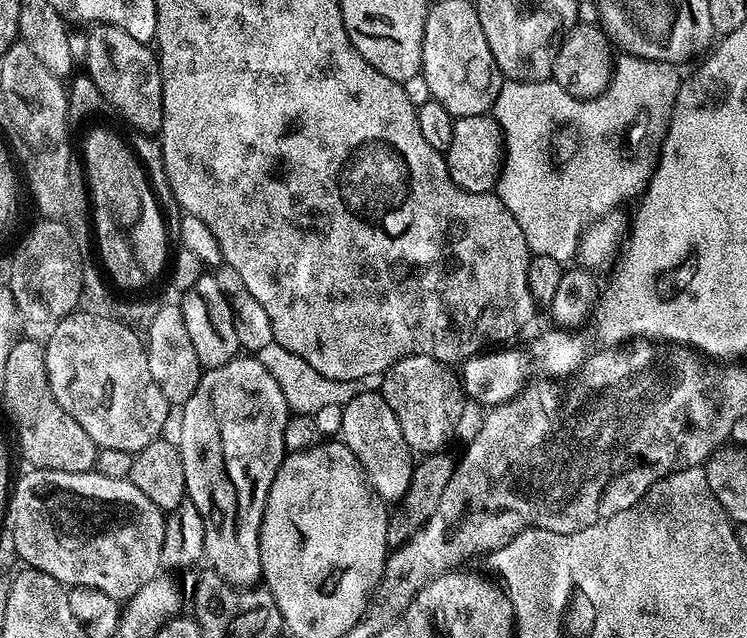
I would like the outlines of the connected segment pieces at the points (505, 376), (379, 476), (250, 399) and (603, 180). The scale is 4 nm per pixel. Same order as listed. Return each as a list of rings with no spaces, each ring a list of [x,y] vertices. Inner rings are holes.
[[[552,331],[556,332],[544,332],[537,340],[530,341],[528,349],[514,348],[502,354],[485,350],[463,361],[458,375],[465,397],[472,402],[477,400],[483,406],[495,406],[512,400],[533,378],[568,378],[579,372],[586,360],[583,342],[573,331]]]
[[[379,391],[360,392],[342,408],[342,426],[339,439],[358,458],[362,470],[368,476],[372,488],[385,502],[397,502],[410,486],[414,467],[414,453],[408,448],[406,439],[394,411],[386,404]],[[413,459],[413,460],[412,460]]]
[[[238,354],[230,362],[226,362],[226,366],[218,366],[217,368],[201,371],[198,390],[194,390],[194,394],[190,394],[188,401],[182,405],[181,412],[184,413],[180,416],[180,440],[178,439],[178,447],[184,473],[186,474],[187,499],[191,500],[194,506],[198,506],[198,514],[202,514],[202,526],[206,530],[203,559],[206,561],[206,564],[208,560],[207,567],[211,571],[217,572],[228,584],[233,586],[255,585],[261,579],[260,527],[264,517],[264,507],[268,501],[270,486],[274,482],[274,478],[280,469],[280,463],[283,462],[286,455],[284,443],[282,442],[282,434],[286,434],[286,422],[290,415],[286,394],[282,394],[281,388],[278,387],[278,382],[274,382],[274,377],[270,375],[270,370],[266,370],[266,366],[262,366],[262,362],[255,355]]]
[[[620,54],[615,57],[612,77],[604,93],[601,96],[592,96],[589,100],[579,100],[570,94],[566,94],[566,90],[562,90],[562,86],[558,86],[556,81],[551,78],[538,82],[505,79],[501,83],[500,93],[491,110],[491,115],[504,134],[504,162],[494,192],[495,195],[500,197],[500,201],[506,206],[506,210],[510,210],[510,214],[514,214],[518,226],[522,226],[522,234],[526,238],[528,250],[532,256],[545,256],[561,262],[569,261],[572,257],[575,257],[576,247],[580,245],[580,235],[593,220],[604,215],[605,212],[615,209],[619,205],[617,203],[626,199],[627,196],[634,195],[633,197],[635,197],[647,185],[649,178],[652,176],[652,170],[656,166],[656,160],[660,157],[660,143],[663,142],[664,136],[668,132],[668,120],[672,116],[672,107],[680,89],[682,76],[681,73],[676,72],[679,71],[677,65],[674,64]]]

